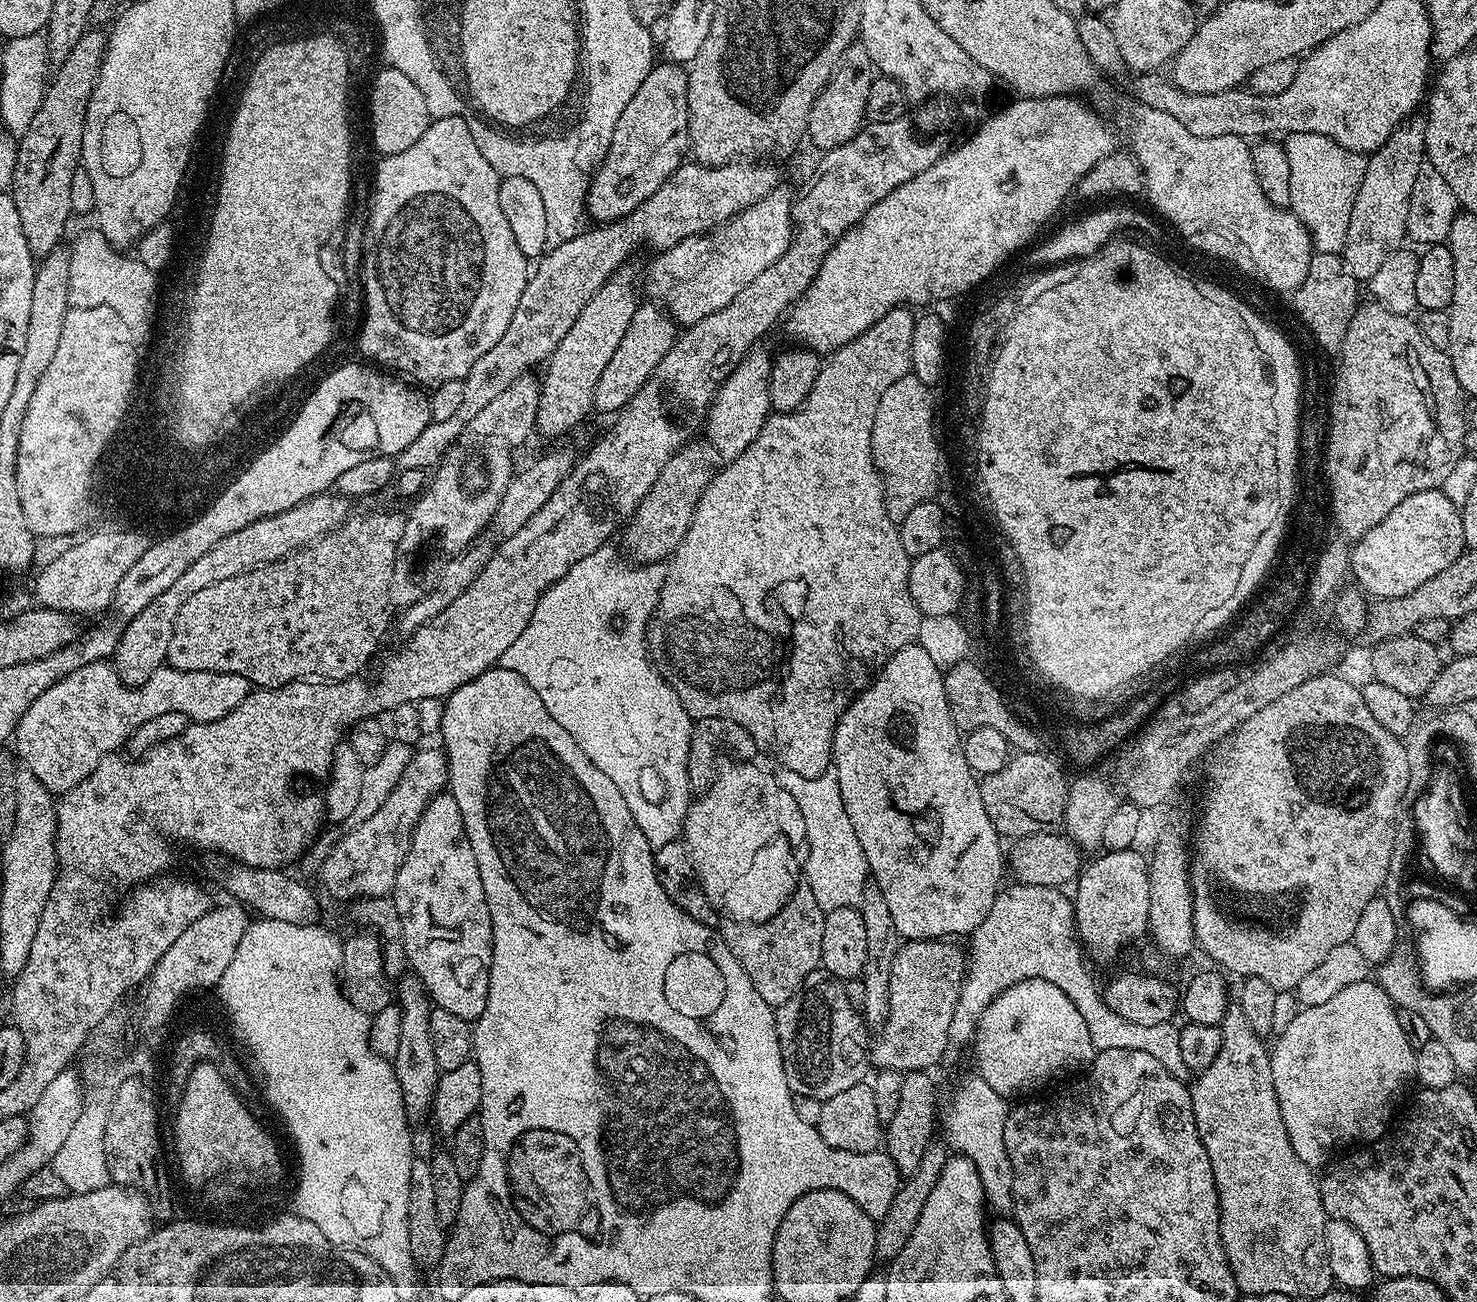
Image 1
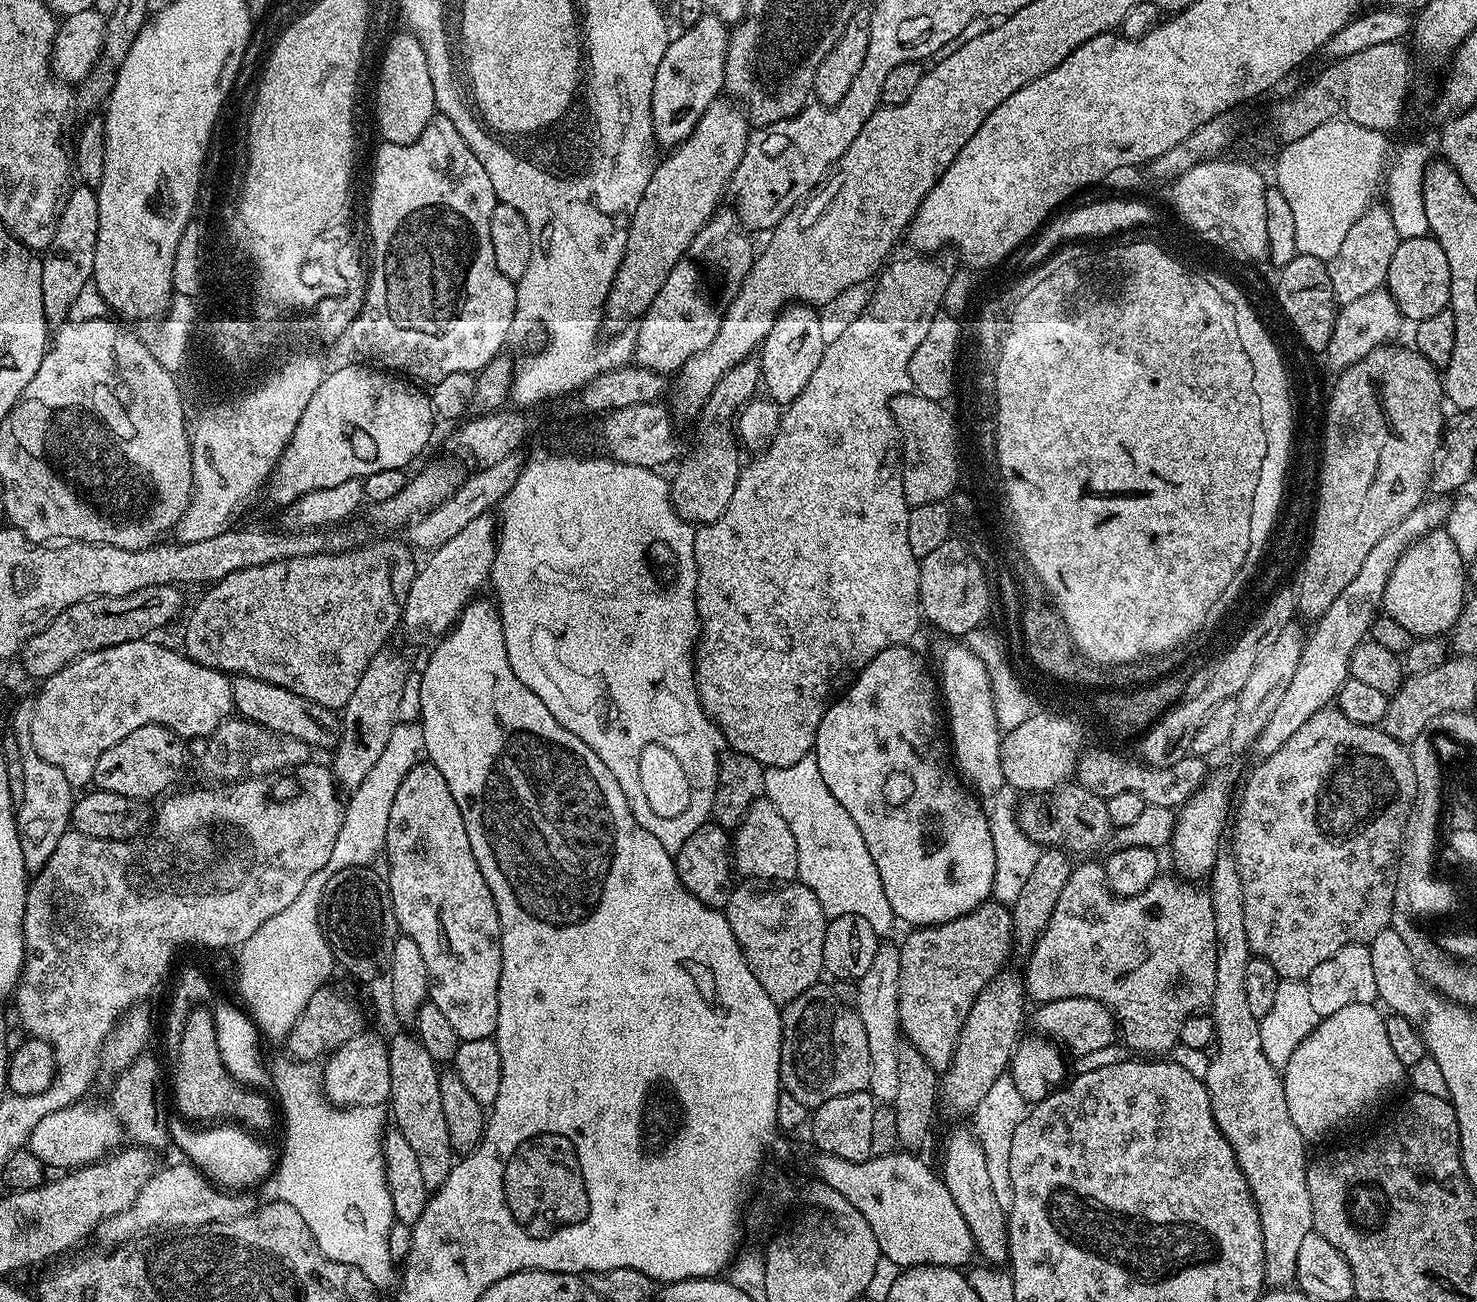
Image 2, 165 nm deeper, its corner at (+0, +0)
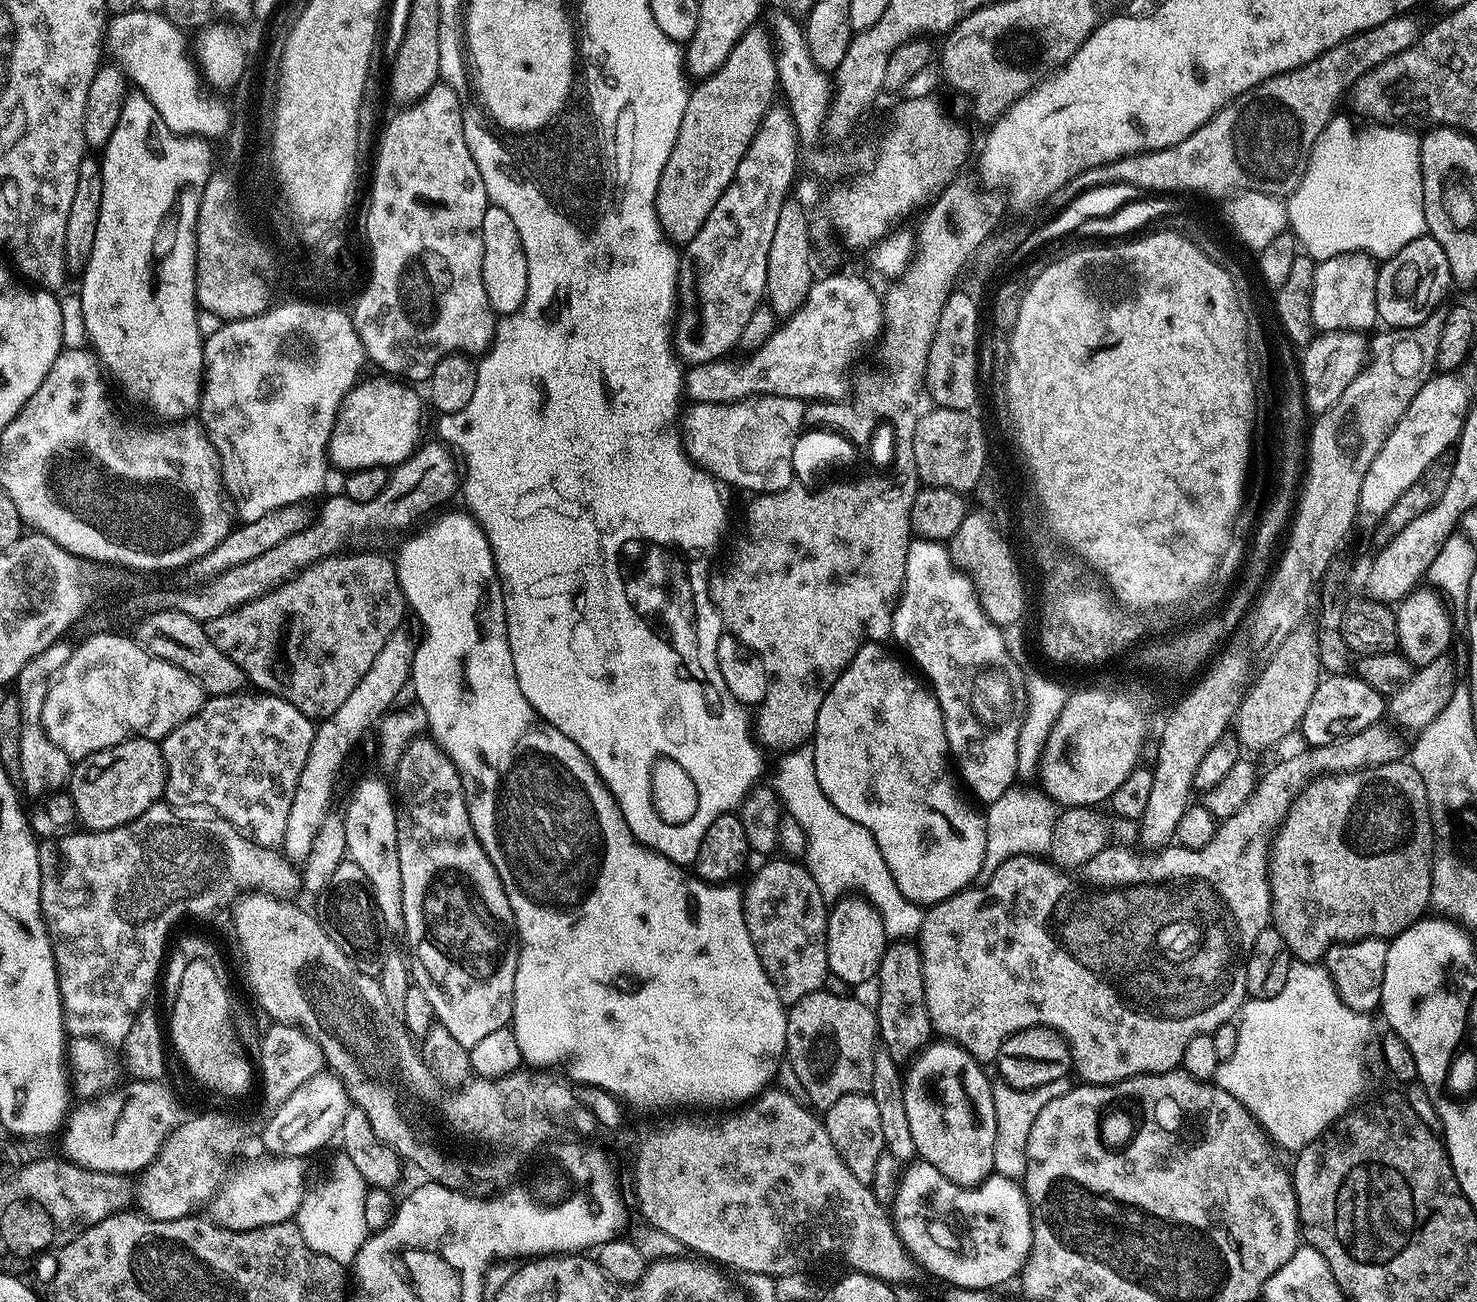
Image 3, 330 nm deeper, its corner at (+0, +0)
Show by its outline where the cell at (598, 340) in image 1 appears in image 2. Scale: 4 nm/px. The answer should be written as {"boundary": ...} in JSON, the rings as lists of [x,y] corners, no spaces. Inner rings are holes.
{"boundary":[[[718,98],[713,104],[706,110],[706,114],[698,122],[698,126],[694,126],[694,130],[689,136],[681,142],[680,145],[671,149],[667,153],[668,157],[659,165],[658,163],[653,167],[651,176],[648,177],[648,185],[646,190],[642,194],[642,198],[638,202],[638,206],[634,210],[632,215],[632,221],[630,222],[630,230],[628,231],[628,237],[626,238],[626,250],[624,251],[624,257],[622,262],[618,266],[618,274],[614,278],[614,282],[610,286],[608,291],[608,297],[604,303],[604,310],[607,319],[612,320],[632,320],[631,322],[639,321],[644,312],[650,306],[650,302],[654,302],[654,298],[662,290],[662,282],[666,282],[666,278],[670,278],[670,270],[674,270],[674,266],[679,260],[685,259],[689,255],[688,247],[691,249],[696,242],[696,235],[699,234],[701,228],[712,219],[714,213],[717,211],[718,205],[716,203],[720,200],[720,195],[723,194],[724,188],[729,187],[734,170],[738,166],[738,162],[742,162],[742,154],[746,150],[748,141],[750,139],[750,121],[741,105],[733,102],[728,98]]]}

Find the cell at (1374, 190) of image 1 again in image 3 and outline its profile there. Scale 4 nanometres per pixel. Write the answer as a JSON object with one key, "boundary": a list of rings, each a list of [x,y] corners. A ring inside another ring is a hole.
{"boundary":[[[1347,252],[1346,254],[1338,254],[1331,256],[1329,260],[1322,260],[1317,263],[1316,273],[1314,274],[1314,286],[1312,287],[1312,327],[1320,332],[1359,332],[1363,333],[1364,328],[1368,328],[1373,323],[1377,323],[1378,317],[1376,315],[1376,273],[1378,271],[1378,264],[1373,257],[1369,256],[1367,252]]]}

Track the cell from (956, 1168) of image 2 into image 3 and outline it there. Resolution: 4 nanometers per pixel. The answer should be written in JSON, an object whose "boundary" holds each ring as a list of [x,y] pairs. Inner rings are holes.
{"boundary":[[[932,1042],[906,1070],[904,1101],[910,1122],[910,1138],[914,1138],[916,1156],[925,1160],[959,1188],[974,1188],[994,1172],[994,1094],[993,1081],[988,1080],[985,1065],[979,1064],[966,1049],[951,1042]]]}

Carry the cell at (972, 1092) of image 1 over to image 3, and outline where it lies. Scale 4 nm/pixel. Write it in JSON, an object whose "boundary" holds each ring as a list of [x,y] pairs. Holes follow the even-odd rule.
{"boundary":[[[1067,1079],[1046,1082],[1037,1088],[1015,1088],[1003,1082],[993,1083],[994,1094],[994,1172],[997,1176],[1005,1176],[1007,1180],[1023,1181],[1026,1174],[1026,1142],[1030,1138],[1030,1126],[1034,1126],[1034,1118],[1042,1111],[1046,1102],[1054,1102],[1070,1087]]]}

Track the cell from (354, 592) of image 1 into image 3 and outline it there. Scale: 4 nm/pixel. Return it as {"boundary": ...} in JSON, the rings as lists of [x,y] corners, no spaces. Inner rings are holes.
{"boundary":[[[356,552],[353,556],[342,556],[343,554],[335,554],[327,556],[324,559],[303,568],[292,575],[284,583],[277,585],[272,591],[265,593],[256,600],[246,601],[246,603],[232,612],[222,614],[221,617],[207,621],[208,637],[210,642],[214,642],[214,646],[218,646],[218,650],[226,654],[231,662],[236,663],[247,676],[247,683],[254,686],[256,690],[269,696],[280,696],[286,702],[290,702],[290,706],[294,706],[298,710],[302,710],[302,714],[306,714],[308,719],[313,722],[319,722],[330,718],[338,710],[338,706],[342,706],[342,702],[346,702],[346,698],[350,698],[354,686],[358,686],[358,682],[362,682],[366,670],[370,670],[370,666],[374,666],[374,658],[378,658],[382,646],[386,646],[386,642],[390,638],[390,634],[394,634],[403,624],[404,608],[406,612],[406,601],[404,599],[404,591],[400,588],[398,582],[398,574],[396,573],[396,565],[391,559],[388,560],[384,556],[379,556],[376,552]]]}

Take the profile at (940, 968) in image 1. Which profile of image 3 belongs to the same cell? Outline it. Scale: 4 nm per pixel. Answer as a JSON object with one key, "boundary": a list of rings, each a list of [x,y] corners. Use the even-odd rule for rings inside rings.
{"boundary":[[[1383,723],[1371,724],[1366,730],[1362,730],[1353,736],[1347,736],[1341,740],[1335,740],[1332,744],[1323,744],[1317,748],[1311,746],[1305,747],[1305,752],[1296,752],[1293,756],[1288,756],[1285,760],[1280,760],[1264,777],[1255,781],[1252,789],[1252,794],[1249,796],[1248,801],[1239,808],[1230,818],[1219,821],[1217,830],[1212,835],[1212,841],[1206,846],[1201,848],[1181,848],[1179,846],[1168,846],[1163,850],[1157,851],[1155,854],[1139,854],[1134,853],[1131,847],[1109,846],[1103,848],[1094,858],[1090,858],[1085,865],[1076,871],[1060,871],[1054,864],[1050,863],[1047,859],[1037,858],[1035,855],[1022,855],[1010,858],[1000,866],[998,870],[988,881],[981,883],[979,886],[969,886],[963,888],[958,894],[954,894],[950,898],[946,898],[942,902],[931,905],[925,911],[924,921],[920,927],[920,935],[918,937],[918,947],[920,949],[920,961],[922,962],[922,982],[924,983],[924,993],[926,994],[926,1010],[930,1014],[930,1022],[932,1023],[933,1033],[937,1037],[943,1038],[945,1041],[957,1044],[958,1047],[964,1048],[973,1056],[979,1064],[988,1066],[995,1061],[996,1055],[1000,1053],[1002,1042],[1006,1042],[1006,1038],[1010,1038],[1015,1032],[1021,1032],[1023,1028],[1052,1028],[1055,1032],[1059,1032],[1065,1040],[1068,1041],[1069,1048],[1072,1049],[1072,1067],[1075,1075],[1080,1075],[1079,1079],[1085,1084],[1117,1084],[1123,1080],[1129,1080],[1135,1076],[1153,1076],[1159,1072],[1171,1072],[1179,1069],[1184,1063],[1184,1051],[1190,1042],[1190,1038],[1195,1036],[1203,1036],[1205,1034],[1215,1033],[1215,1028],[1223,1026],[1227,1020],[1235,1021],[1238,1013],[1243,1009],[1246,1003],[1246,993],[1248,987],[1246,986],[1246,966],[1248,965],[1248,955],[1254,946],[1254,938],[1258,938],[1258,934],[1262,934],[1262,930],[1269,927],[1272,918],[1272,895],[1268,890],[1268,853],[1270,851],[1269,837],[1273,835],[1276,828],[1279,827],[1284,816],[1288,813],[1288,808],[1291,806],[1296,797],[1303,792],[1305,785],[1311,783],[1313,780],[1322,776],[1323,774],[1335,774],[1338,772],[1359,772],[1362,768],[1373,768],[1379,764],[1389,764],[1395,760],[1404,760],[1406,756],[1406,748],[1404,752],[1404,744],[1400,740],[1384,740],[1384,727]]]}

